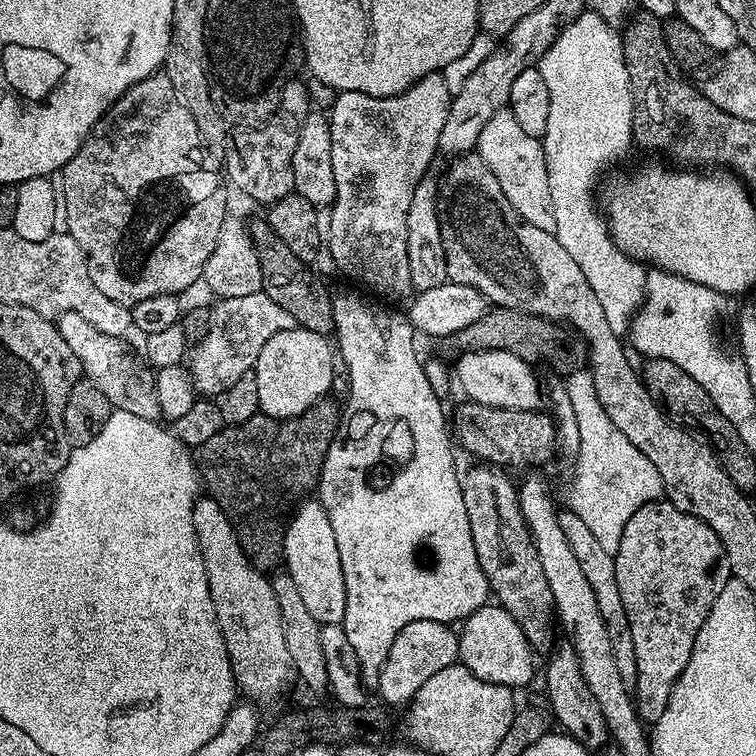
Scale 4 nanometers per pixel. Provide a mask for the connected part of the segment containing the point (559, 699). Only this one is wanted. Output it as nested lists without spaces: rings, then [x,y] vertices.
[[[571,646],[557,647],[554,654],[547,657],[548,665],[544,668],[544,684],[548,687],[548,704],[552,707],[551,715],[567,735],[589,750],[599,750],[609,743],[606,718],[602,714],[602,706],[598,706],[594,694],[590,694],[590,686],[586,686],[586,678],[582,678],[580,663],[576,651]]]

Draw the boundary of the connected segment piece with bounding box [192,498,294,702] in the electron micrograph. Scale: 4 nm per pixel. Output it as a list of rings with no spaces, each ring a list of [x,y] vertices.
[[[200,498],[193,503],[192,525],[206,566],[210,598],[214,598],[218,626],[226,642],[237,689],[243,695],[245,692],[249,701],[268,700],[279,694],[280,684],[294,680],[292,655],[282,634],[282,610],[278,610],[278,598],[274,598],[271,579],[249,562],[228,516],[216,500]]]

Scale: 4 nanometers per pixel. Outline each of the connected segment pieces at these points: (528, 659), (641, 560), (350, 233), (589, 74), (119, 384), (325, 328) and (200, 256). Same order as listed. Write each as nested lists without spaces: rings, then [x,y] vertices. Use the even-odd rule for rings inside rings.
[[[489,602],[474,610],[474,614],[470,614],[467,620],[463,621],[458,635],[459,663],[465,664],[470,674],[482,678],[482,682],[501,684],[509,690],[516,690],[531,682],[533,648],[528,644],[522,627],[498,603]]]
[[[666,498],[649,500],[630,514],[630,522],[626,522],[626,530],[622,530],[622,542],[614,555],[618,590],[624,599],[624,609],[634,638],[634,703],[641,720],[651,726],[662,718],[662,714],[666,714],[666,702],[670,702],[672,687],[676,685],[686,662],[690,662],[698,630],[702,630],[702,622],[706,622],[718,594],[722,594],[722,586],[729,582],[728,559],[718,534],[714,534],[706,522],[678,510],[678,506]]]
[[[431,72],[414,86],[410,86],[397,96],[371,96],[361,92],[341,92],[337,95],[330,109],[330,140],[332,142],[332,165],[334,166],[334,184],[336,200],[330,205],[329,216],[326,216],[326,252],[332,255],[332,260],[352,280],[361,280],[364,284],[405,284],[411,285],[410,262],[406,254],[406,216],[410,214],[410,198],[414,198],[414,190],[420,180],[429,175],[428,167],[432,159],[438,156],[440,146],[440,131],[446,126],[446,114],[452,105],[453,96],[446,90],[446,82],[440,72]]]
[[[585,10],[571,24],[560,29],[560,33],[556,35],[556,41],[540,57],[538,67],[542,78],[546,78],[546,90],[550,90],[550,106],[552,107],[550,118],[546,118],[546,130],[542,137],[542,143],[546,158],[546,174],[550,178],[550,202],[554,206],[554,226],[556,227],[554,235],[558,238],[558,242],[562,242],[566,254],[570,254],[570,258],[574,258],[574,262],[578,262],[578,270],[582,270],[582,274],[586,276],[586,282],[590,282],[590,290],[594,290],[598,303],[602,305],[602,310],[606,313],[606,322],[610,322],[610,330],[614,330],[617,334],[624,334],[631,329],[632,320],[644,300],[644,287],[648,272],[641,261],[633,260],[632,257],[627,256],[608,235],[608,221],[603,211],[598,207],[598,184],[596,188],[596,179],[603,174],[604,168],[610,167],[628,147],[631,149],[634,144],[632,139],[632,87],[624,61],[624,45],[613,25],[607,24],[596,12]]]
[[[66,312],[59,317],[58,327],[62,338],[66,338],[66,346],[74,350],[80,363],[81,373],[112,403],[115,410],[126,410],[126,414],[138,414],[138,418],[159,421],[161,419],[156,393],[156,378],[153,369],[139,355],[135,356],[124,345],[125,341],[119,336],[102,334],[82,314]]]
[[[260,218],[253,224],[249,223],[247,230],[252,236],[252,243],[256,245],[258,266],[262,270],[262,290],[265,294],[287,313],[292,314],[299,327],[328,336],[336,326],[336,319],[332,313],[333,293],[328,292],[322,281],[312,280],[313,269],[291,253],[290,246],[286,246],[286,242],[282,242],[282,238],[274,234],[267,219]]]
[[[163,74],[148,76],[142,82],[130,86],[126,90],[126,94],[119,96],[108,107],[108,111],[104,113],[102,119],[88,131],[88,137],[82,142],[78,154],[74,154],[74,158],[70,158],[70,162],[66,162],[66,166],[59,173],[58,188],[62,193],[62,220],[63,223],[64,220],[68,223],[67,235],[72,236],[74,242],[78,242],[78,246],[84,251],[90,278],[94,282],[94,286],[98,286],[98,290],[102,290],[102,294],[106,294],[106,298],[125,306],[131,306],[146,302],[155,296],[184,294],[187,288],[201,283],[204,267],[210,254],[214,254],[218,234],[226,219],[224,211],[228,208],[229,189],[226,187],[225,177],[222,175],[221,169],[219,172],[212,163],[214,163],[213,157],[204,147],[198,134],[198,122],[194,122],[190,110],[186,110],[186,106],[178,98],[178,94],[174,94],[174,86],[170,86],[170,78]]]

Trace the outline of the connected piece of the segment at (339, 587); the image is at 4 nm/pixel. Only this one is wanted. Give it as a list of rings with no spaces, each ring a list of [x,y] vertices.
[[[305,499],[291,513],[288,527],[284,529],[283,563],[288,576],[294,578],[298,585],[302,603],[308,607],[314,622],[321,625],[343,625],[346,614],[346,586],[342,562],[338,558],[338,542],[334,542],[334,526],[330,526],[330,518],[319,499]]]

